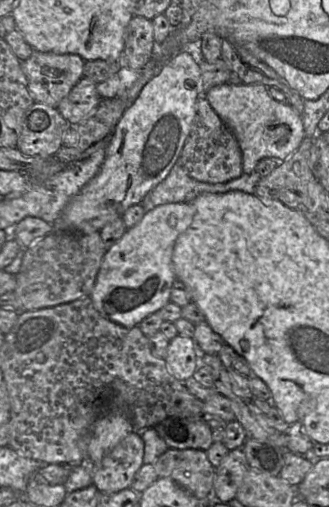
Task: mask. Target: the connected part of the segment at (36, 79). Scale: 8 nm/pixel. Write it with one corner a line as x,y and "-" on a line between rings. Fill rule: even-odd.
33,50
31,56
21,61
21,68
28,81
28,91
34,102
57,108
71,89
83,77
85,60
77,54
55,54

